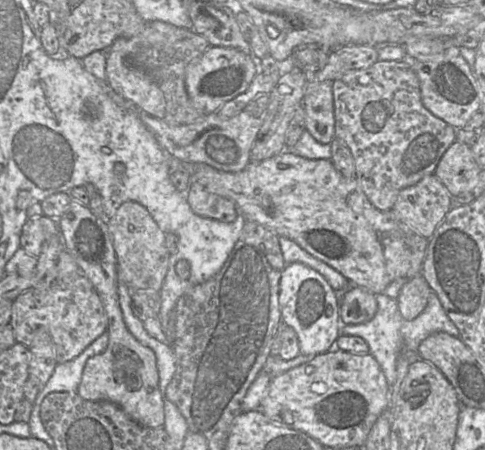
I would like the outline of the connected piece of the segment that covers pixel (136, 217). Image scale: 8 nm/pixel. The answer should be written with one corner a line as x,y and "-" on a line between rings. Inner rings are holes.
124,202
118,207
114,216
107,220
107,225
117,258
118,282
125,283
130,291
139,289
160,291
168,270
170,253
165,245
165,233
159,228
147,209
138,202

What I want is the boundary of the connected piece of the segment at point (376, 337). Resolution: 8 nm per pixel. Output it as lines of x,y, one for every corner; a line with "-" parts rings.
433,291
429,295
423,312
410,321
401,316
396,299
380,293
376,295
376,300
377,312
370,321
355,325
342,324
341,333
349,336
359,336
367,342
369,353
378,362
390,389
396,380
396,360
398,356
404,354
409,364
421,359
418,355
420,343
435,332
446,332
460,338
458,328
449,319
438,296

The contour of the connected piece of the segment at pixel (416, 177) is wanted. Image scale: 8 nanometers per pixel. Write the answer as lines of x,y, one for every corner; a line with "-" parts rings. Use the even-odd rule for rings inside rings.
410,58
402,61
380,61
378,60
368,68
350,70
342,77
333,81
333,101
335,116
335,137
343,140
350,149
355,163
356,179
371,204
380,211
390,211
398,197
399,192
409,186
418,183
423,177
431,175
446,150
456,141
456,128
444,122
427,110
422,101
420,84
416,73
409,64

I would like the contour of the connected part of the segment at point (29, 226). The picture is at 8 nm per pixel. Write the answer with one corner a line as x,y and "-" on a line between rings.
44,214
35,218
28,218
21,230
20,247
37,258
45,240
58,232
59,227
56,219

